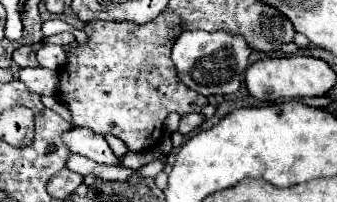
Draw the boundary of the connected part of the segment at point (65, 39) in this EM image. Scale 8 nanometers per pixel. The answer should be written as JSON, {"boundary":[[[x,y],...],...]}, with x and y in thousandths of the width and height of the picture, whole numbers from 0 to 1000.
{"boundary":[[[181,158],[181,168],[163,168],[151,188],[134,188],[139,218],[175,218],[175,228],[193,228],[205,238],[217,208],[223,208],[223,178],[211,158]]]}

